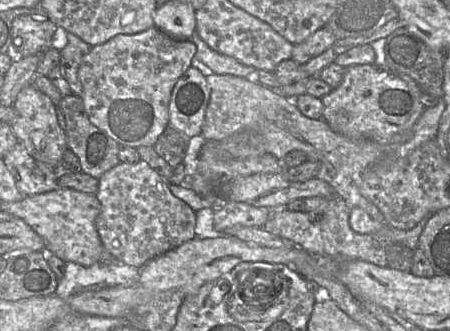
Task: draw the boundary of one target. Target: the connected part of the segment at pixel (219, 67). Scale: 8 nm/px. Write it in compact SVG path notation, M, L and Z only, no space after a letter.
M196 33L190 38L197 47L195 57L208 66L214 74L229 74L242 78L254 78L257 70L247 66L237 59L211 49Z

